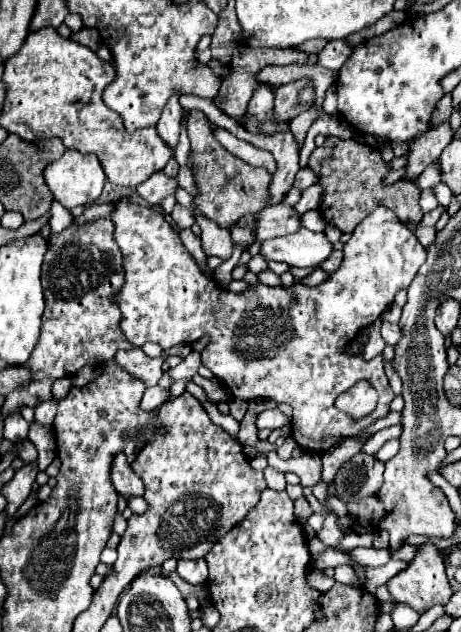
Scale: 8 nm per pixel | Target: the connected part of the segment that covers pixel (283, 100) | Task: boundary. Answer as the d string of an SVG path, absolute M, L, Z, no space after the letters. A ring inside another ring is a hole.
M303 78L291 84L283 84L275 88L275 110L277 110L277 120L293 120L299 112L307 110L307 106L297 106L297 90L301 86L309 86L311 80Z

